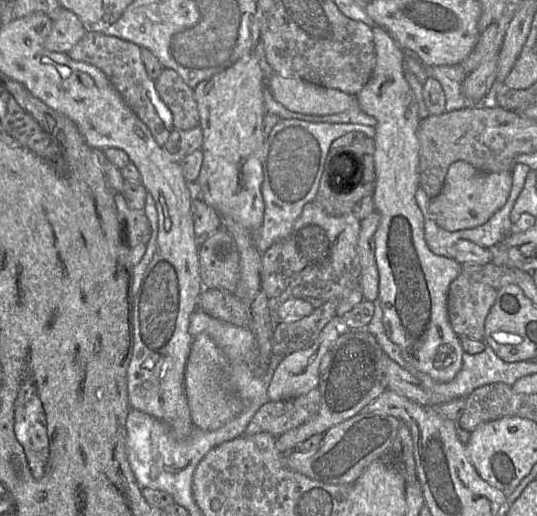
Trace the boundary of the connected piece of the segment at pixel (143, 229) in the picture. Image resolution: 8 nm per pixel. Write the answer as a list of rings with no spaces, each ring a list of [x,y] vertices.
[[[113,191],[114,202],[122,215],[128,233],[127,245],[131,248],[138,244],[147,244],[151,237],[151,226],[144,210],[131,209],[120,192]]]

